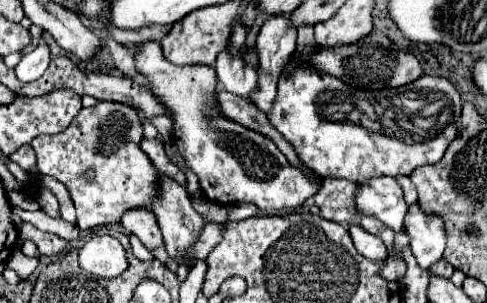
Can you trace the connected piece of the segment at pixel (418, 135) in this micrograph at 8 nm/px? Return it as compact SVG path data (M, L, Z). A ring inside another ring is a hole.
M298 28L298 46L292 56L296 68L284 70L278 80L278 96L268 120L278 132L294 146L300 160L316 172L320 178L344 178L360 184L376 176L398 176L410 174L414 168L424 164L434 164L446 152L446 146L456 138L458 118L462 110L462 100L458 90L444 78L422 76L400 88L382 90L360 90L346 86L340 78L322 74L310 66L302 56L304 48L314 48L314 28Z

